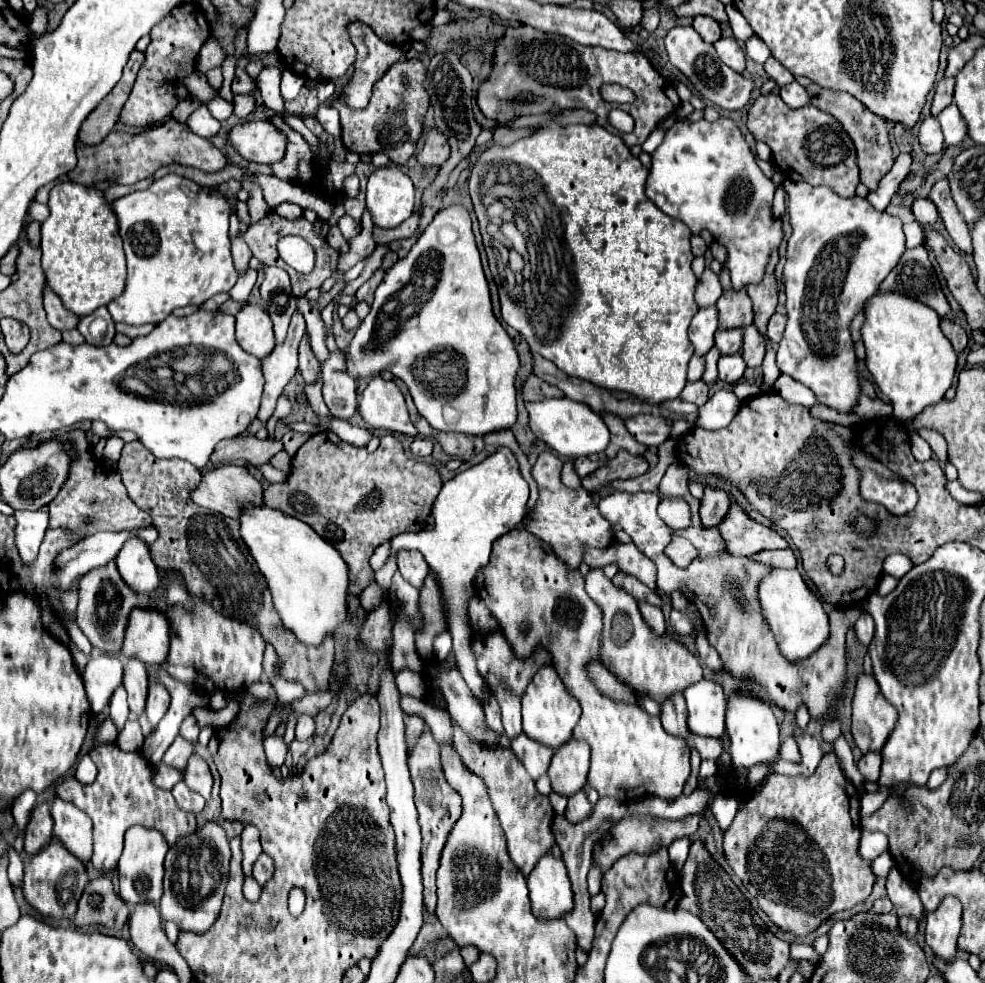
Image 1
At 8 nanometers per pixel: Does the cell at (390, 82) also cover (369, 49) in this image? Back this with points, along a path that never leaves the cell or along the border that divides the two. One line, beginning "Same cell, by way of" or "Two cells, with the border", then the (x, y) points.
Two cells, with the border (337, 97), (339, 103), (349, 109), (359, 110), (366, 108), (372, 97), (373, 85), (386, 73), (386, 70), (392, 64), (395, 64), (403, 57)

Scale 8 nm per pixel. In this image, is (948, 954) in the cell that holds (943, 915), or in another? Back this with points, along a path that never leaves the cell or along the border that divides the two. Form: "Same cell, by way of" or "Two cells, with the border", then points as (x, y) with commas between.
Same cell, by way of (951, 925)

